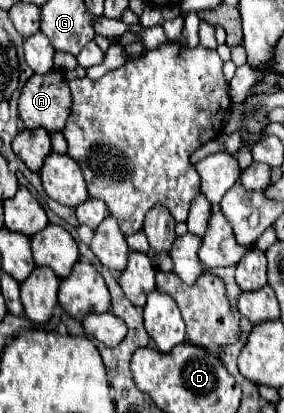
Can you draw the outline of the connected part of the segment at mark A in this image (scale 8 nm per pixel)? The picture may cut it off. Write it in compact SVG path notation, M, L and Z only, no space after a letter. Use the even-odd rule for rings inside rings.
M59 70L33 74L19 96L19 118L25 128L45 128L47 132L63 130L71 110L67 76Z

